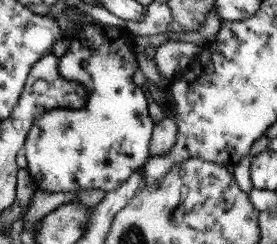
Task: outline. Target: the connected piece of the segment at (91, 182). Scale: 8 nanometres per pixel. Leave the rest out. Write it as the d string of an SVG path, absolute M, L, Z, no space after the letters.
M90 19L92 23L69 25L72 35L70 46L58 58L60 77L79 83L88 91L88 99L80 109L54 108L40 114L35 120L23 145L27 169L32 174L38 189L48 193L77 191L81 189L102 189L105 192L118 188L126 182L134 170L138 170L151 157L149 147L154 122L148 114L146 90L139 88L132 75L139 70L136 52L132 45L133 33L127 28L118 29Z

